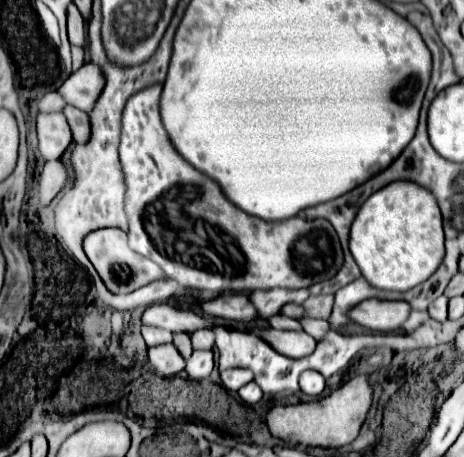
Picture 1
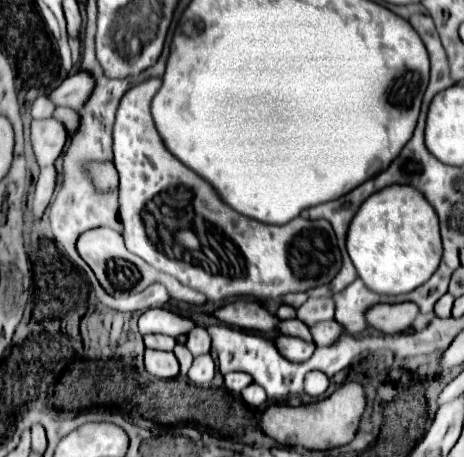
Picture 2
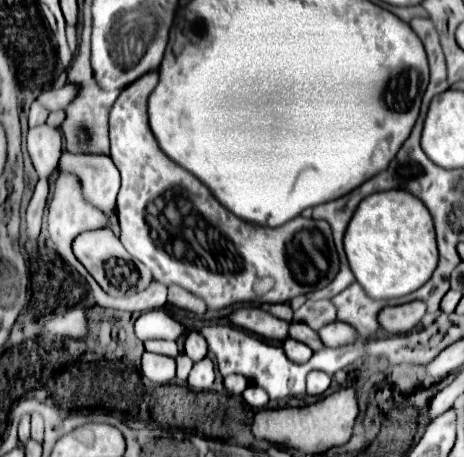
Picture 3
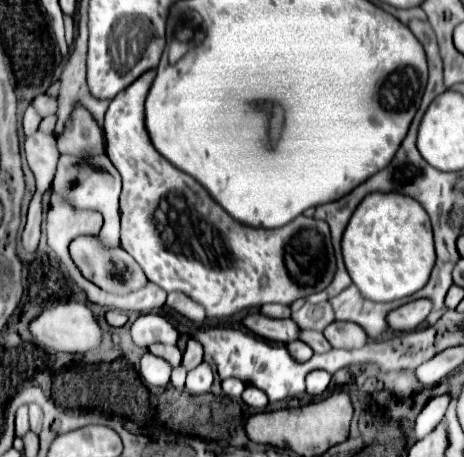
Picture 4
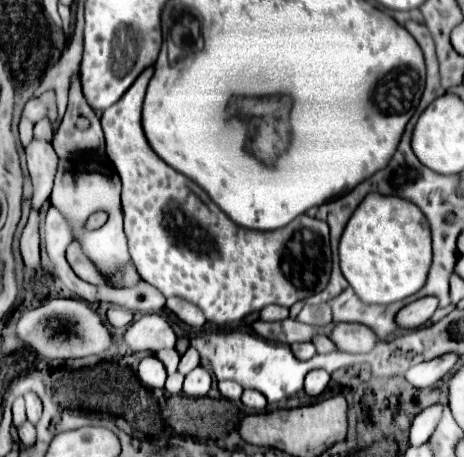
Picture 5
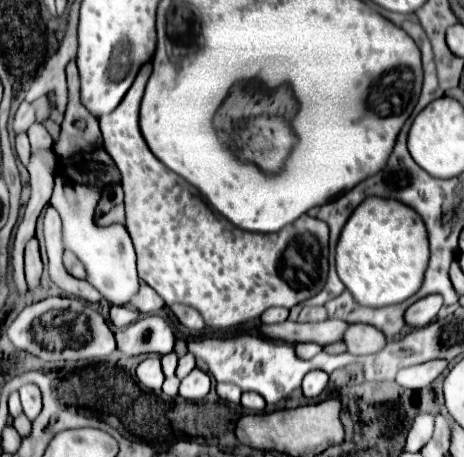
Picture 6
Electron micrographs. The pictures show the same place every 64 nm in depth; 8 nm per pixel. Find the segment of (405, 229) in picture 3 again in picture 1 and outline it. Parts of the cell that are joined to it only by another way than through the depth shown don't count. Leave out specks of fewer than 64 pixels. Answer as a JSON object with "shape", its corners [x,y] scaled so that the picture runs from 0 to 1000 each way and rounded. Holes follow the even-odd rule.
{"shape":[[[845,398],[806,420],[772,460],[754,503],[754,551],[806,630],[875,639],[922,613],[957,565],[953,473],[935,429],[892,398]]]}

